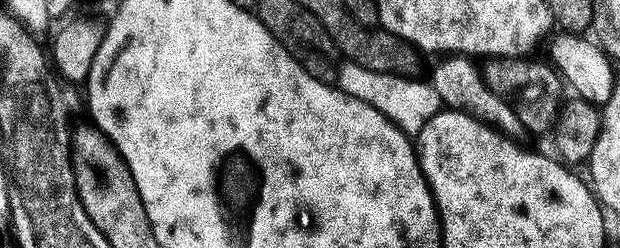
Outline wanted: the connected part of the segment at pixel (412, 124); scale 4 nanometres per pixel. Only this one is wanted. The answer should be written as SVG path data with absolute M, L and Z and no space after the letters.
M347 60L339 63L334 79L335 85L339 86L342 92L346 92L346 96L354 96L354 100L362 100L362 104L370 104L370 108L378 108L382 116L395 122L399 130L409 136L419 136L422 128L426 128L431 118L442 109L436 89L429 81L422 81L417 77L374 72Z

